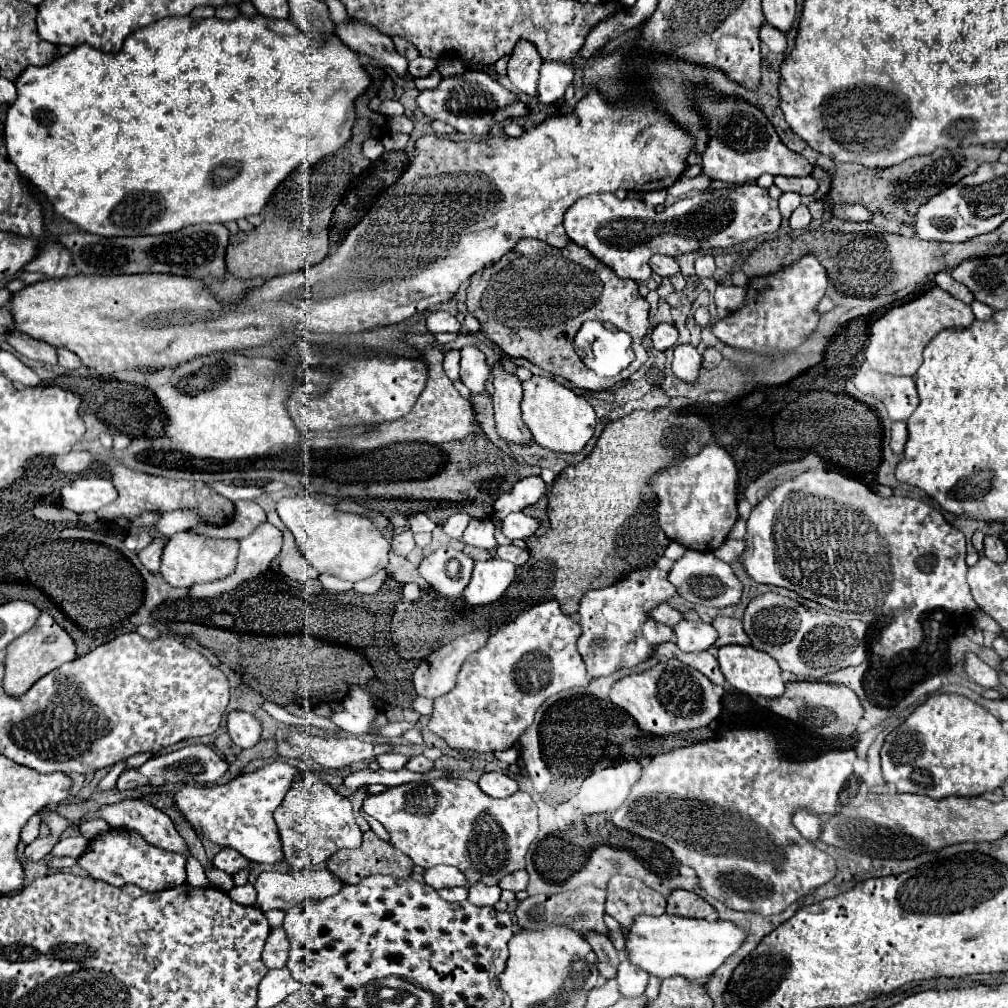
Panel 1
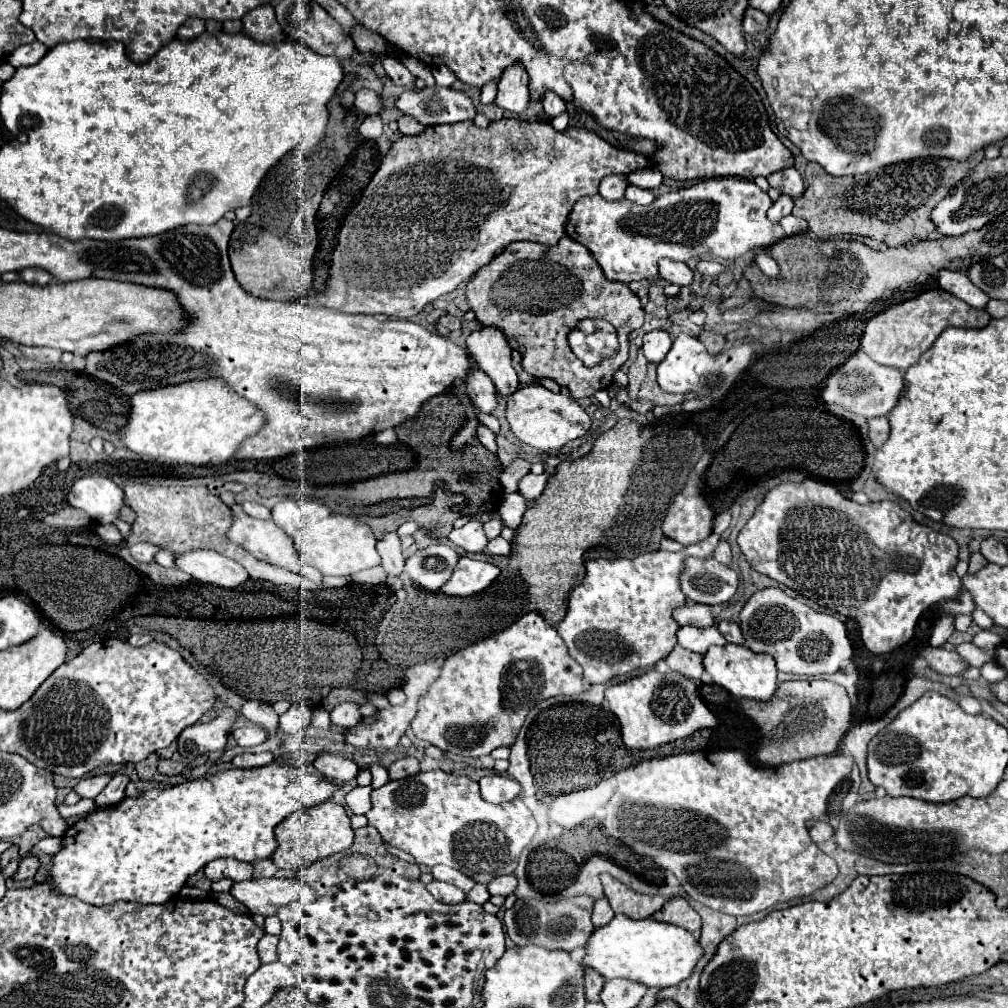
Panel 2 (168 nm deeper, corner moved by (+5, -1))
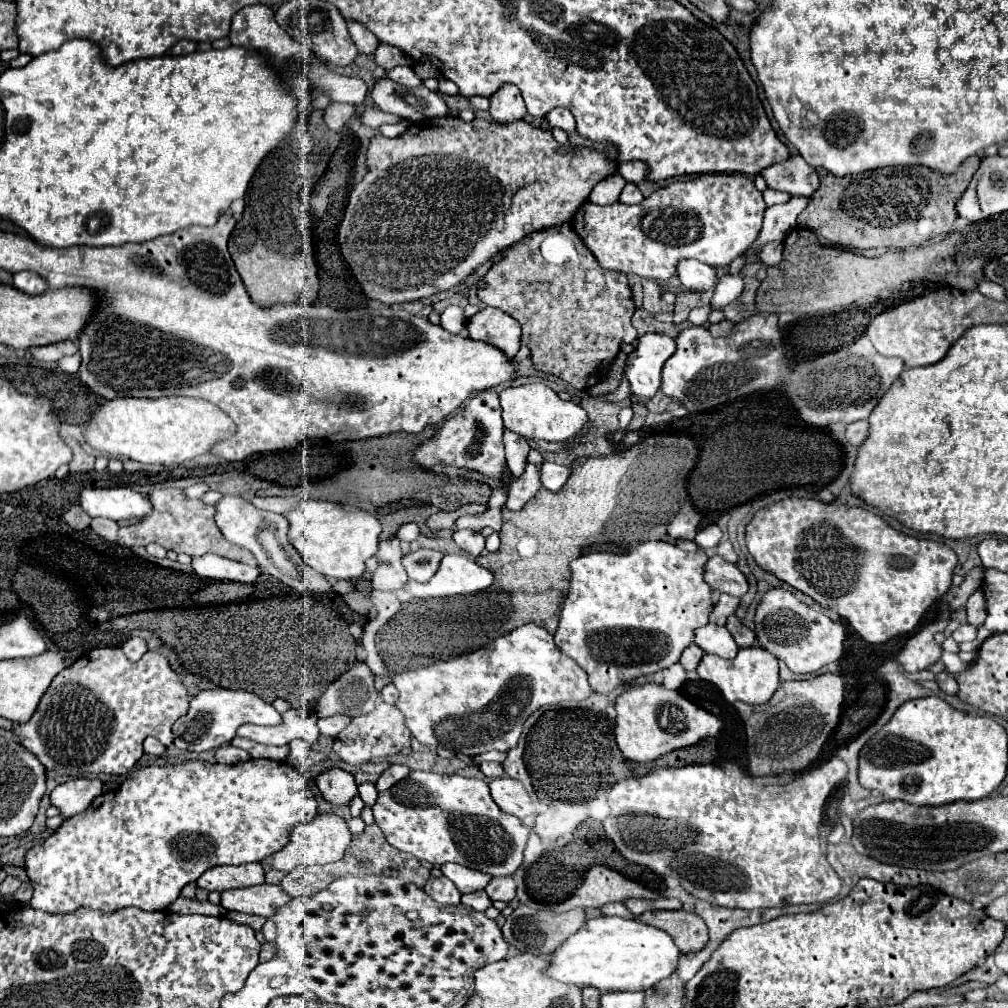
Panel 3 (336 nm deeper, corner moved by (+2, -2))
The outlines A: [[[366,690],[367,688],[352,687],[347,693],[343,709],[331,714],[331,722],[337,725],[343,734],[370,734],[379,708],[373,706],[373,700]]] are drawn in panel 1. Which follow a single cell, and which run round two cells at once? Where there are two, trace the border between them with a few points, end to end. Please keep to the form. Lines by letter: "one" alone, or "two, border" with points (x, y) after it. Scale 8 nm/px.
A: one

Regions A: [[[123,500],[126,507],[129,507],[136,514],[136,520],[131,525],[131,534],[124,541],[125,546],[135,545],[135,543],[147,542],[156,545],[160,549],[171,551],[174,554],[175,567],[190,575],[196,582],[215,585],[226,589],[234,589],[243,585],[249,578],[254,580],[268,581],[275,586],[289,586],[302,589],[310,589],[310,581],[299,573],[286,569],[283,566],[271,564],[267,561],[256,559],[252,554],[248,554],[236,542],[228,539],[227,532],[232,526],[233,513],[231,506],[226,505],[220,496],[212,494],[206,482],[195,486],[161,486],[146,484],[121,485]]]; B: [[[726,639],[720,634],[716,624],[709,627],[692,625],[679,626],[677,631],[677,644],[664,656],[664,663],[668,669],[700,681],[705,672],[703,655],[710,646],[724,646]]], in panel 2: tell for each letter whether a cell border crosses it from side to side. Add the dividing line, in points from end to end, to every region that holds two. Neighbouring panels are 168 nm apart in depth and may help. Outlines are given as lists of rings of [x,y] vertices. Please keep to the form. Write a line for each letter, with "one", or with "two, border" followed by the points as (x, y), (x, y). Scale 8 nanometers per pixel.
A: two, border (174, 554), (194, 548), (212, 548), (239, 562), (247, 570), (249, 577)
B: two, border (677, 644), (690, 650), (702, 655)

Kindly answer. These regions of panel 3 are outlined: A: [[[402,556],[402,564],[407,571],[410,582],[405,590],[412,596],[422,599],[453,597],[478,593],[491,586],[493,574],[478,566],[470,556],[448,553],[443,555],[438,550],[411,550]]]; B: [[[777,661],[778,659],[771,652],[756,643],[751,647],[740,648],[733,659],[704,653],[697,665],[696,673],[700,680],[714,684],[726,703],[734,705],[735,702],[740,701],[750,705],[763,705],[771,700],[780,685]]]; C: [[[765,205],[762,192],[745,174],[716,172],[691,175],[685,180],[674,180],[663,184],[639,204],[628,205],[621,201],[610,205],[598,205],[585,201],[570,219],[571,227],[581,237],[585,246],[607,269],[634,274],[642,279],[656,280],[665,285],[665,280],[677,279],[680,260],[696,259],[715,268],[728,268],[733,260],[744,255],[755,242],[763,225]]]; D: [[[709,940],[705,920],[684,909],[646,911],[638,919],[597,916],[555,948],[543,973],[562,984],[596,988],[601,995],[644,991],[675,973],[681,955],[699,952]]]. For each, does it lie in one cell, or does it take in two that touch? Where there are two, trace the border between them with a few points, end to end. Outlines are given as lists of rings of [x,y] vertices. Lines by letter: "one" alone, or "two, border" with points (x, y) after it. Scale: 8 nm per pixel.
A: two, border (443, 555), (438, 561), (438, 567), (428, 578), (423, 581), (410, 580)
B: one
C: one
D: two, border (638, 920), (662, 929), (671, 938), (681, 954)

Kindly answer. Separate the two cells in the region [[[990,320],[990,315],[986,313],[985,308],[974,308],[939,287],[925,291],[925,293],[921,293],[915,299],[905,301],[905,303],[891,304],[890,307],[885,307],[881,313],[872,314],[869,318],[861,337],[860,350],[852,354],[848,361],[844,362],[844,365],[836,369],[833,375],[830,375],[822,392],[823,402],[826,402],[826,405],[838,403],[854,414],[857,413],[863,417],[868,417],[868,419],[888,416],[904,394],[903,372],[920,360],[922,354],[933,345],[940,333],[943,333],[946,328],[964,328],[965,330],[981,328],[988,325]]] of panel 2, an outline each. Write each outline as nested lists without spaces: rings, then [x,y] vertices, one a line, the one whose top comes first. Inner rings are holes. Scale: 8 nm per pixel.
[[[932,288],[915,299],[891,304],[881,313],[872,314],[865,325],[860,350],[880,365],[905,372],[920,360],[946,328],[981,328],[988,325],[990,320],[985,308],[974,308],[948,291]]]
[[[861,350],[852,354],[848,361],[830,375],[822,392],[826,405],[838,403],[841,407],[863,417],[888,416],[904,394],[904,375],[894,367],[885,367],[870,359]]]

